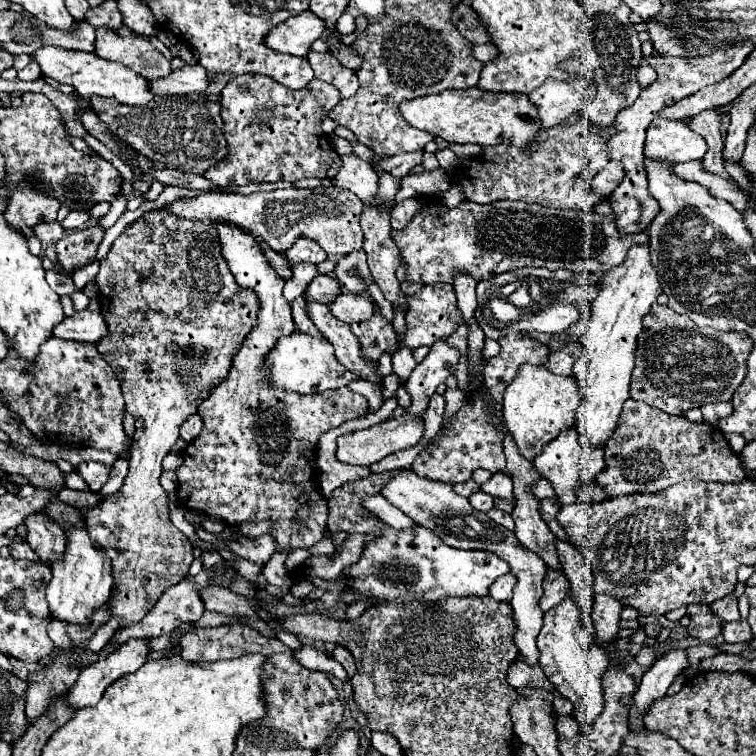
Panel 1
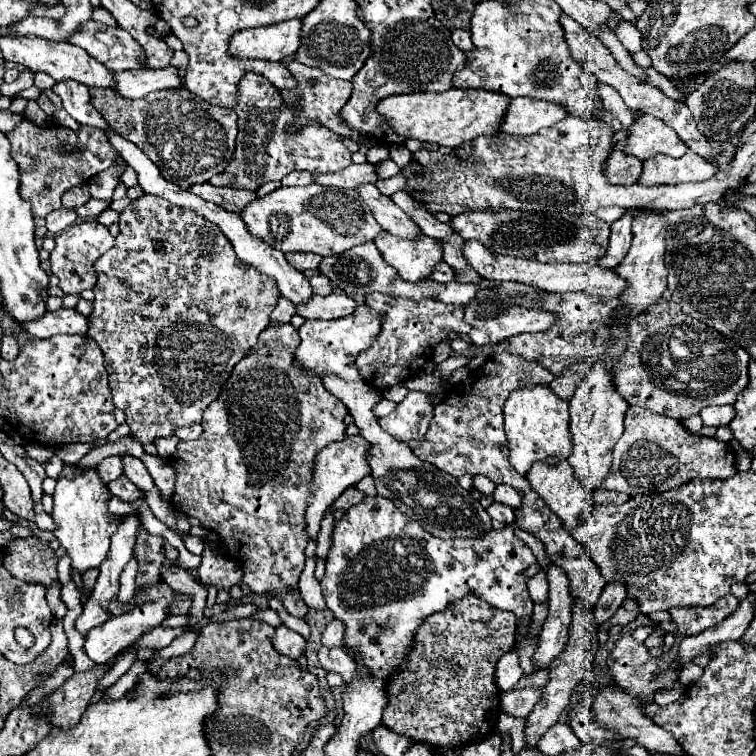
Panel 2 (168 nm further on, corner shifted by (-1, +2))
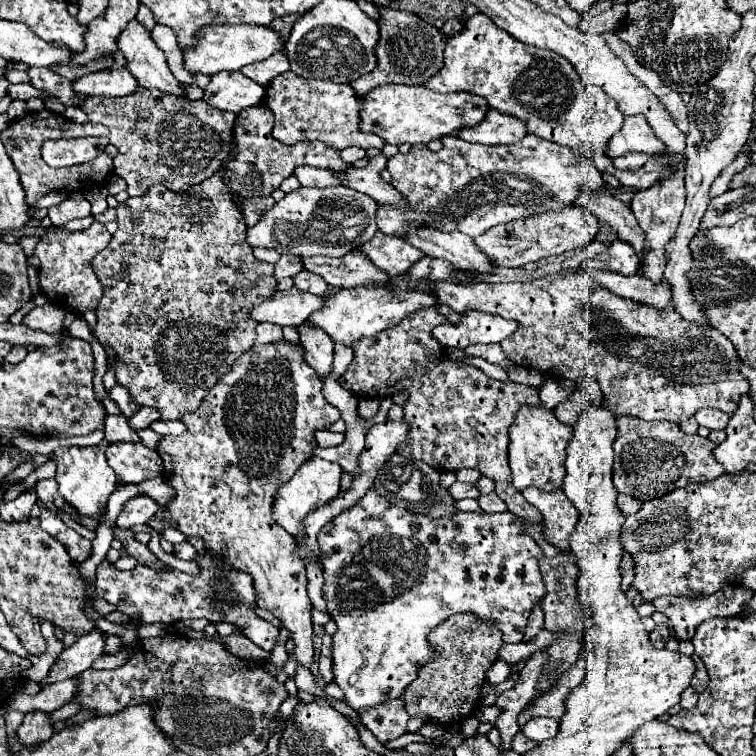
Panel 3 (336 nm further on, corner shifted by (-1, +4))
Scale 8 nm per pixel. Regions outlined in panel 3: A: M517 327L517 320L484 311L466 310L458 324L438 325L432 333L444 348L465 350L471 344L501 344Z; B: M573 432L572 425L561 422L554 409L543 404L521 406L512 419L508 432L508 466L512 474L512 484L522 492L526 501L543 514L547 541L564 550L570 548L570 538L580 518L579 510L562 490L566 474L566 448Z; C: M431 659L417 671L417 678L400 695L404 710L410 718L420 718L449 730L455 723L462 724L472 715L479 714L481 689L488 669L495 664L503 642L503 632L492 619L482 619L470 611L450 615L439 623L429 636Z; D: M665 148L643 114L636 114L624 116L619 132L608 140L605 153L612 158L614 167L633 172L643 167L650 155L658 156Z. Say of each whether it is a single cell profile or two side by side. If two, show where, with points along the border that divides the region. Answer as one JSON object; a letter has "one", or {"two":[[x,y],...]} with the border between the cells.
{"A":"one","B":{"two":[[561,488],[545,490],[530,485],[525,487],[522,492]]},"C":"one","D":{"two":[[649,155],[630,151],[612,158]]}}

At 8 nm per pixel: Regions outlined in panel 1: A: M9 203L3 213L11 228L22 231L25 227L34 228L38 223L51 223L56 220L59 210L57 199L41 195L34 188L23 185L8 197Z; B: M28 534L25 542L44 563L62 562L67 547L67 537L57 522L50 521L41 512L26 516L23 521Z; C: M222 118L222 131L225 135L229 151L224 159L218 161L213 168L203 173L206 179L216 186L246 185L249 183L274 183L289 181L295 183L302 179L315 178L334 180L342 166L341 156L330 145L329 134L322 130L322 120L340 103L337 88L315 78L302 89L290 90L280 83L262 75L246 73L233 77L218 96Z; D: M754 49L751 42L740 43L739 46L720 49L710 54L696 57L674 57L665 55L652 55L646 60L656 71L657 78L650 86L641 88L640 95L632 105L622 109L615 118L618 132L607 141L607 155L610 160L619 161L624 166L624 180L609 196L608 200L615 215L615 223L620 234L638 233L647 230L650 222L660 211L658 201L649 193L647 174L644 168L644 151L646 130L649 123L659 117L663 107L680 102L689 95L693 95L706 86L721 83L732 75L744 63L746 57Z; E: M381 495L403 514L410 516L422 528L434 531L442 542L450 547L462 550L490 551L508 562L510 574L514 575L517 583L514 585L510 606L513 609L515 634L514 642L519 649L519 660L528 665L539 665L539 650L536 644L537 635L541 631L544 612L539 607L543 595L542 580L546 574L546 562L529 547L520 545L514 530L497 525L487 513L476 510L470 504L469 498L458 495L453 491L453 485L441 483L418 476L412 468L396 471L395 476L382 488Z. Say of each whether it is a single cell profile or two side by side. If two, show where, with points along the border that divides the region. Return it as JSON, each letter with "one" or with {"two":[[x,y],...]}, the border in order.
{"A":"one","B":"one","C":"one","D":"one","E":"one"}

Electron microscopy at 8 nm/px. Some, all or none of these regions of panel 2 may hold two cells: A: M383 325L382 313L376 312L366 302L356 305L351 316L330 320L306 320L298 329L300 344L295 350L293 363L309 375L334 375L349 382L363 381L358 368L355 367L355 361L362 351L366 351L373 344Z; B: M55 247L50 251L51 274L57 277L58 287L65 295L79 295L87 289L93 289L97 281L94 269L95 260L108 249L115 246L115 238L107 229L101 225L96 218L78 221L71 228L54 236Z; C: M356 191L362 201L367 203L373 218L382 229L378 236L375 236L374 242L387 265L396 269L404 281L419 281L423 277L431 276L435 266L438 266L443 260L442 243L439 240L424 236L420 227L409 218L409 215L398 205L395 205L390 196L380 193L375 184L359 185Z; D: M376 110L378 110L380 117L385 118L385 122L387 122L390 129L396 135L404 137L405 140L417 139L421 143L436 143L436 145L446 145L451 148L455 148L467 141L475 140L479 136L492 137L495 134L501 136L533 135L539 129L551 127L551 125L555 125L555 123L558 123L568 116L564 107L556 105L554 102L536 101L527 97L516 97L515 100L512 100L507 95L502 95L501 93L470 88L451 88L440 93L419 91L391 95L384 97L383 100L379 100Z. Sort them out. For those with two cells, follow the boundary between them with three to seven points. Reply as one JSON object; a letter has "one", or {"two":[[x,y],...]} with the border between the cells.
{"A":"one","B":"one","C":{"two":[[382,231],[386,230],[393,235],[408,239],[423,236]]},"D":{"two":[[512,100],[502,117],[501,123],[497,127],[498,133]]}}

